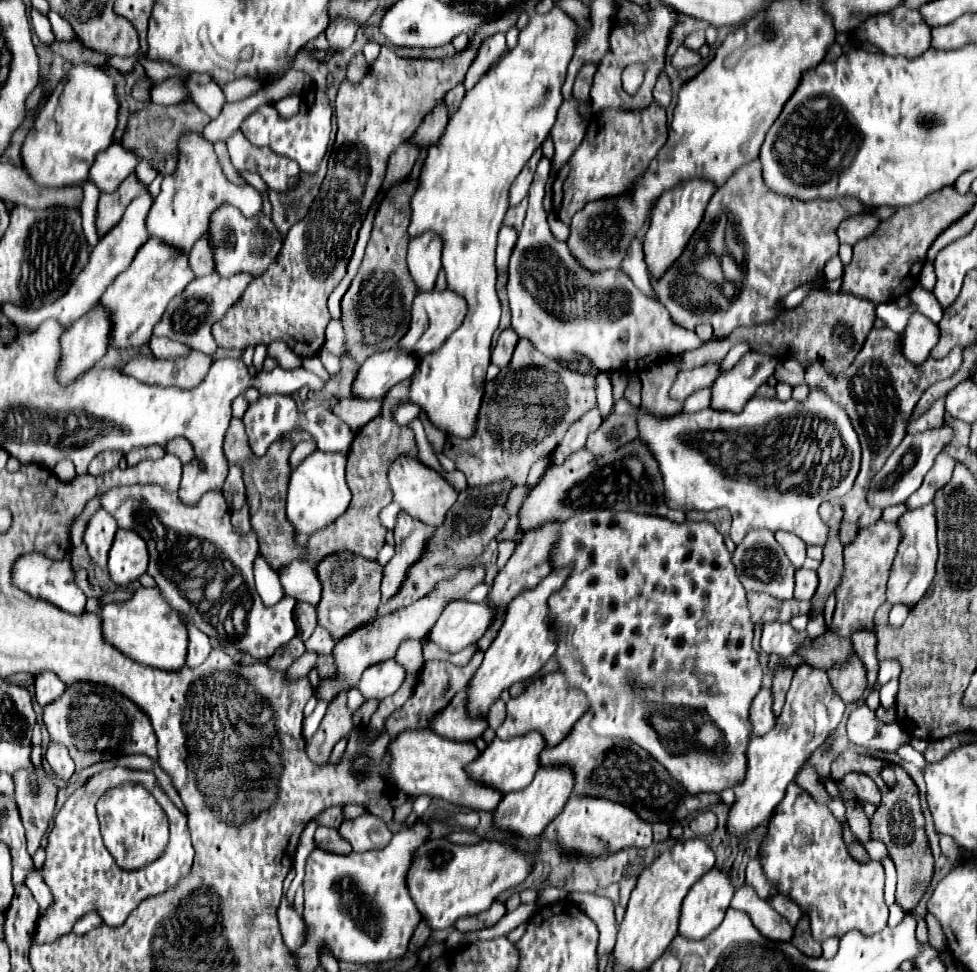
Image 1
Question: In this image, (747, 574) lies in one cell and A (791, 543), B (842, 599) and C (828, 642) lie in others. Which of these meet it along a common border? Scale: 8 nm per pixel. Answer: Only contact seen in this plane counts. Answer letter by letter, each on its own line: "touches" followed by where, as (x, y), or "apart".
A: touches (784, 551)
B: apart
C: apart

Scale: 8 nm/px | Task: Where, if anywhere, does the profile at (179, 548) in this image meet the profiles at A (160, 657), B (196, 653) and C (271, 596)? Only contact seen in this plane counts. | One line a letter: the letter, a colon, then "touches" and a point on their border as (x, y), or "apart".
A: touches (167, 602)
B: touches (198, 627)
C: touches (257, 590)

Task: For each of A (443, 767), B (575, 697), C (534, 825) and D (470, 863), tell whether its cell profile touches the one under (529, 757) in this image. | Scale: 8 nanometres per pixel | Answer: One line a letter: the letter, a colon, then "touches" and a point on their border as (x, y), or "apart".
A: touches (481, 780)
B: touches (523, 735)
C: touches (526, 785)
D: apart

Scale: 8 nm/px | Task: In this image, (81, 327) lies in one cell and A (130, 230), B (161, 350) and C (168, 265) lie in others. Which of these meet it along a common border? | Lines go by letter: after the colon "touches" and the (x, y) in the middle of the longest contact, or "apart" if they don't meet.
A: touches (82, 315)
B: apart
C: touches (111, 320)

